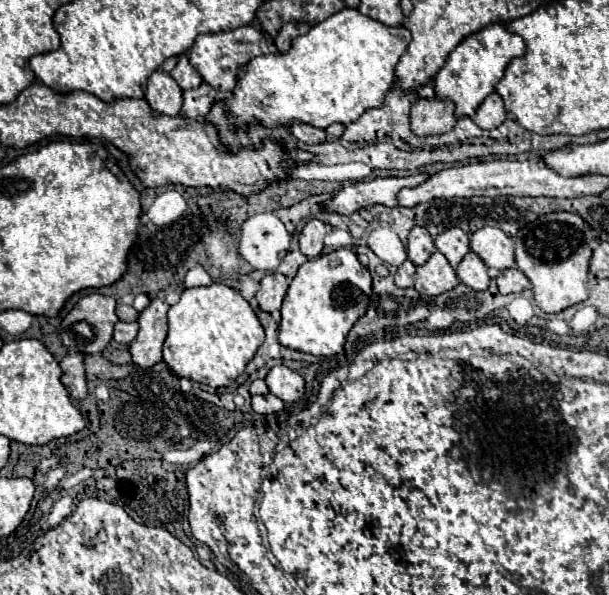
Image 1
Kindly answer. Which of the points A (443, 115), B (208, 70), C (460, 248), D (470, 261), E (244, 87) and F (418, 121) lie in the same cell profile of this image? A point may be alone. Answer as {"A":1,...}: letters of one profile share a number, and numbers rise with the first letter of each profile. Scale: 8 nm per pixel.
{"A":1,"B":2,"C":3,"D":4,"E":5,"F":1}

